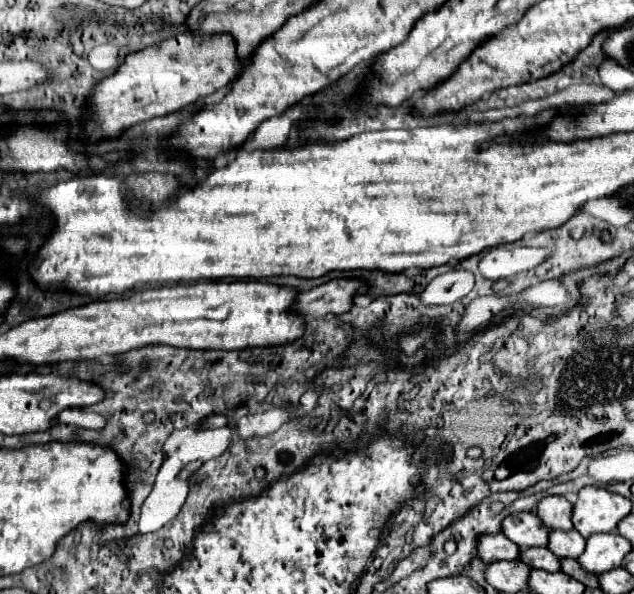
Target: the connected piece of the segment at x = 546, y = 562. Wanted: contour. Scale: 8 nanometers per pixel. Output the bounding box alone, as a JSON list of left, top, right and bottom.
[519,547,561,571]

